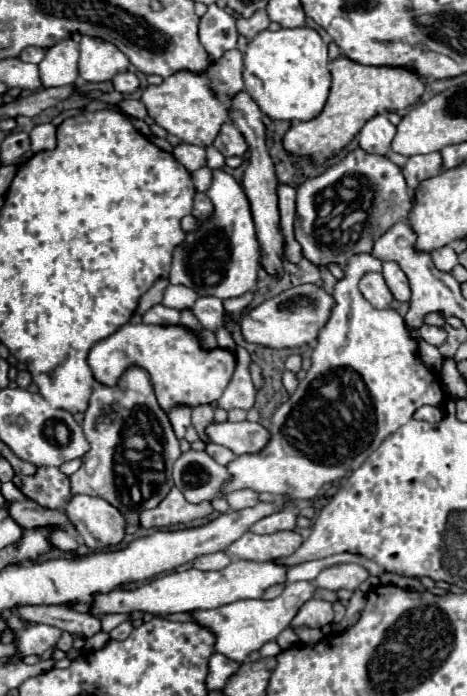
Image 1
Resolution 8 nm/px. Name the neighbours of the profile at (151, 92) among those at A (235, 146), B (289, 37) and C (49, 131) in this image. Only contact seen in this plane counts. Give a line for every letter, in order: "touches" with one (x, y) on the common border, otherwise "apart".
A: touches (218, 131)
B: touches (241, 69)
C: apart

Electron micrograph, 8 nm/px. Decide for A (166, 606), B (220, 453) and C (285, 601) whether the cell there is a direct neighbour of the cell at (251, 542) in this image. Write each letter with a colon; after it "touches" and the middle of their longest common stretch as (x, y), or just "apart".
A: touches (250, 559)
B: apart
C: apart

